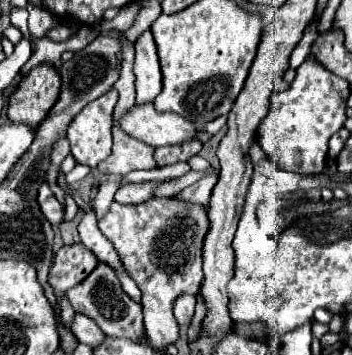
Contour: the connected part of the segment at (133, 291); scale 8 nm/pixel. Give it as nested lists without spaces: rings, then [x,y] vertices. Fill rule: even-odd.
[[[119,269],[119,275],[117,275],[117,279],[121,281],[121,287],[123,287],[123,291],[133,299],[133,301],[141,301],[142,293],[139,291],[139,287],[135,285],[135,281],[123,271],[123,269]]]

